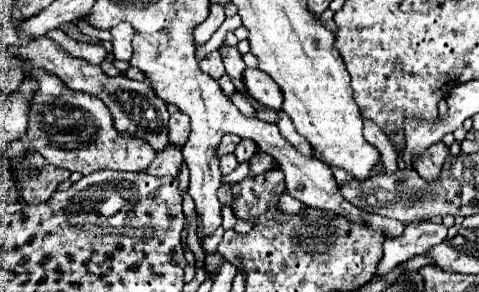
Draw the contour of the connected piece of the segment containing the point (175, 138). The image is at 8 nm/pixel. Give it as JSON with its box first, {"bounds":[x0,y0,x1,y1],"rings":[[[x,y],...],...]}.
{"bounds":[170,111,190,147],"rings":[[[176,111],[172,117],[170,117],[170,143],[176,145],[176,147],[184,147],[184,141],[188,141],[188,133],[190,133],[190,121],[184,113]]]}

